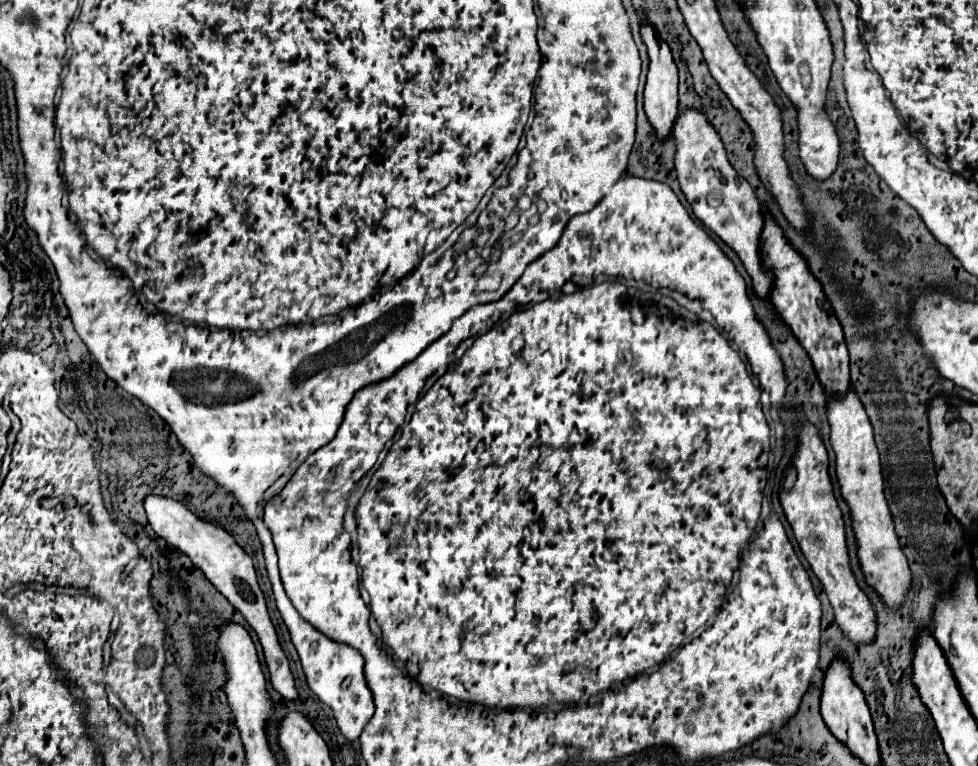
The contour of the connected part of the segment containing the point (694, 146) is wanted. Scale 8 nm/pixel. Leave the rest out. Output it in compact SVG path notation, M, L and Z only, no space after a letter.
M685 108L679 112L679 116L675 118L673 130L671 130L671 138L677 144L677 152L675 152L675 170L677 170L677 178L681 184L681 190L685 194L685 198L691 202L695 216L707 226L711 228L725 244L729 244L741 258L741 262L745 264L751 280L753 280L753 290L757 296L761 298L769 298L771 292L771 272L765 272L759 260L759 234L763 228L763 216L761 216L761 204L753 192L753 188L749 186L749 182L745 178L741 178L735 168L729 164L727 160L727 150L721 142L719 132L715 132L715 128L711 126L711 122L707 120L707 116L699 110L699 108Z

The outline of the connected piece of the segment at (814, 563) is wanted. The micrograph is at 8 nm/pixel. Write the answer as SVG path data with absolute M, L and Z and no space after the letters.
M801 422L799 440L801 440L801 446L793 460L799 476L797 476L795 486L789 492L779 494L781 506L795 532L797 544L805 560L809 562L813 574L819 578L819 582L823 584L823 590L827 592L827 598L833 606L837 626L841 628L841 632L845 632L845 636L853 644L869 644L871 640L875 640L877 616L875 616L875 608L869 596L861 590L849 566L845 520L843 520L843 512L839 510L837 498L833 494L833 482L829 478L827 450L821 442L819 432L809 422Z

